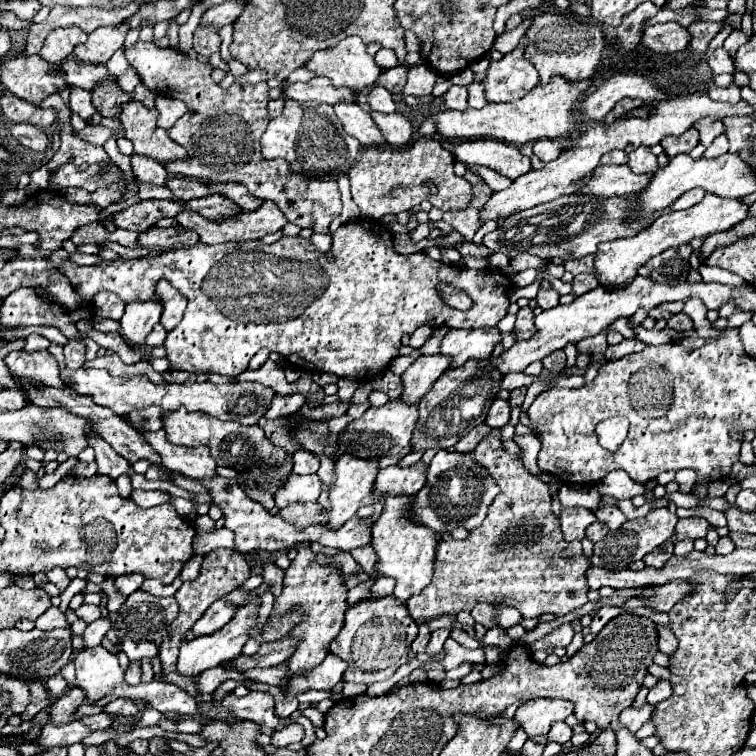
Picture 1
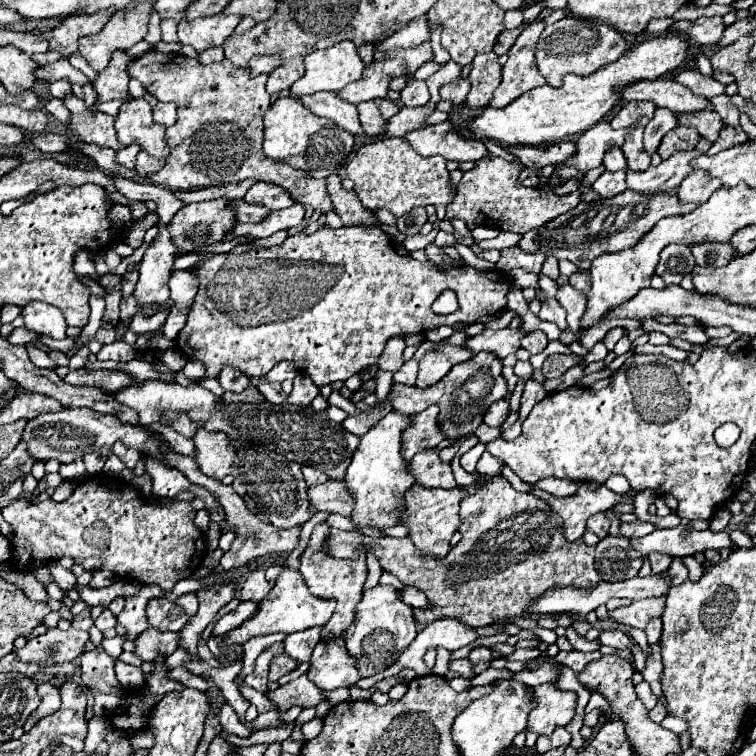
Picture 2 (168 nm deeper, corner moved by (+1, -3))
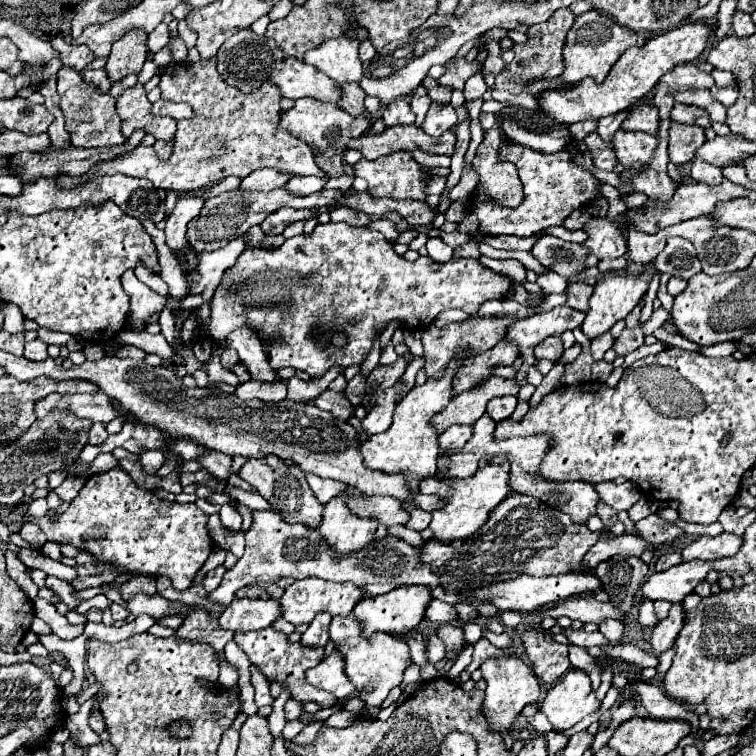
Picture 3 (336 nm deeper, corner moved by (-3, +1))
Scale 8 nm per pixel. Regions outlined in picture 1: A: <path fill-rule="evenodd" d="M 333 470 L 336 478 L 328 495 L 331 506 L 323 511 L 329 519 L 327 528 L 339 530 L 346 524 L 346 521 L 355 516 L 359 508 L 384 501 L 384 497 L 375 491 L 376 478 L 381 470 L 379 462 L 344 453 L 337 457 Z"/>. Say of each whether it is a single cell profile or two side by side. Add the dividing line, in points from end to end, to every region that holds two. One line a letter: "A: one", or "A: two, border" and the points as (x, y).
A: one

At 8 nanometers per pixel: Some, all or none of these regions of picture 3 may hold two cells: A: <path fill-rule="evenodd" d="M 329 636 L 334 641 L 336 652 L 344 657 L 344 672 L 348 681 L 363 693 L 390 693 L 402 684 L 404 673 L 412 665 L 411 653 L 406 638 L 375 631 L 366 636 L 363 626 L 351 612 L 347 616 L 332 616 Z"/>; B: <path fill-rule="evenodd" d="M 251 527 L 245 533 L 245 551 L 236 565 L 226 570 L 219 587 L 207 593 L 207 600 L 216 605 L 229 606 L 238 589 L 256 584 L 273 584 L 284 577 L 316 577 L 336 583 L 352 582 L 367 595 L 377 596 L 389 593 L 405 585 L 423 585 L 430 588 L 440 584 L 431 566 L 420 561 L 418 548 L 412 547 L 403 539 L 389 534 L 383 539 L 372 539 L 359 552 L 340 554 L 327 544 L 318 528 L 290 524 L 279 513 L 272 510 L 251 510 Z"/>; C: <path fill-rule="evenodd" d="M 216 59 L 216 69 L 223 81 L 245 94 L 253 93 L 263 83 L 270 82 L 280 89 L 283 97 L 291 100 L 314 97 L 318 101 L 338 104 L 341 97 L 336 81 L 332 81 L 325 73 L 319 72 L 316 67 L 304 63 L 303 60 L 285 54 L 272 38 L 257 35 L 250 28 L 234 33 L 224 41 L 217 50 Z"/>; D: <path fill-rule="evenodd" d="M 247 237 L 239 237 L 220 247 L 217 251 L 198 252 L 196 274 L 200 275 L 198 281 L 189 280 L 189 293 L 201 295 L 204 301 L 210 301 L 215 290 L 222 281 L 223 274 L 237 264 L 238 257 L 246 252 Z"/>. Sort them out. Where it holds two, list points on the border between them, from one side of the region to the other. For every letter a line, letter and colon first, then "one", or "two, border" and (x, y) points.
A: one
B: one
C: one
D: one

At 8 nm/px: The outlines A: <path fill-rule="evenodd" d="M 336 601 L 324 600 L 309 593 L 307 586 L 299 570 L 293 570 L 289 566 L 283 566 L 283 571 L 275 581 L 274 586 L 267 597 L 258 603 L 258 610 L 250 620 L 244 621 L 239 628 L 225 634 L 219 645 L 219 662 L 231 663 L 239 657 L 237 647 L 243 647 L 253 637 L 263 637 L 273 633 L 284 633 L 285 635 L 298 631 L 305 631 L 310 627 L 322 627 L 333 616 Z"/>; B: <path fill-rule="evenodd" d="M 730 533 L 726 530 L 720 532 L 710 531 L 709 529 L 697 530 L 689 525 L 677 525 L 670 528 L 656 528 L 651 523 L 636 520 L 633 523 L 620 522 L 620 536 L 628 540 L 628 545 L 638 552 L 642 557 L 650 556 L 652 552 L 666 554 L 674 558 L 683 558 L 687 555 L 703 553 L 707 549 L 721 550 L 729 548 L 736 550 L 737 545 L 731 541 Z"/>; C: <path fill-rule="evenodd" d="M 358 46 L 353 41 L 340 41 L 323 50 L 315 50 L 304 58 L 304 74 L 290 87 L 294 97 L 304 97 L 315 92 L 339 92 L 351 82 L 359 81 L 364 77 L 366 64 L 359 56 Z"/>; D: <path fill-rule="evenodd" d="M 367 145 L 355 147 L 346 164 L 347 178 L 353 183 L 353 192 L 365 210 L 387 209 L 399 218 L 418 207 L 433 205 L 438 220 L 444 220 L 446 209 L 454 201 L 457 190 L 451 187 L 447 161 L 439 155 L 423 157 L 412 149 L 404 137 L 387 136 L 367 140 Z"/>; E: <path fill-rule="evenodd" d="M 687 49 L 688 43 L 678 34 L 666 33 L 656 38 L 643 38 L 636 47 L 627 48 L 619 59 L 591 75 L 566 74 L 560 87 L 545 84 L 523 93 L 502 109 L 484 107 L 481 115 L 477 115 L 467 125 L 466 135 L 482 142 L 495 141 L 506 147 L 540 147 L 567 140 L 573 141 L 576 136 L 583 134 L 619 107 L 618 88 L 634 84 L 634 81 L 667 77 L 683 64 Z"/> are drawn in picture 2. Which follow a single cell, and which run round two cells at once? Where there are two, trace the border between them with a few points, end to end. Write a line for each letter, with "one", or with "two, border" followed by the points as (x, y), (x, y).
A: one
B: two, border (656, 528), (642, 536), (627, 539)
C: one
D: one
E: one

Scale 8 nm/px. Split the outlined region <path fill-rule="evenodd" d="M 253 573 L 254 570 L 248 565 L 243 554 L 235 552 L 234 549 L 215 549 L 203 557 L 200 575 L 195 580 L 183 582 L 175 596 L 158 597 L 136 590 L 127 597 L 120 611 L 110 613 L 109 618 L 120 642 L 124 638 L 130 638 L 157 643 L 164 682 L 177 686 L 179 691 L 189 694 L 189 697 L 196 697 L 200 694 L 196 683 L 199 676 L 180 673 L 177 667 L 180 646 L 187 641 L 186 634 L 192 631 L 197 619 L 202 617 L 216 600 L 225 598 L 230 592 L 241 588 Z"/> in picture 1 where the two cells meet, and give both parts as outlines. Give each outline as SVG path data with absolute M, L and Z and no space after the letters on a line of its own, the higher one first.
M215 549L203 557L200 575L195 580L183 582L182 586L177 590L175 598L179 604L179 613L175 621L172 622L171 629L164 635L161 645L159 645L158 658L160 658L164 682L169 682L169 684L177 686L179 691L189 694L189 697L196 697L200 694L198 684L196 683L199 676L181 674L179 667L177 667L180 646L187 641L186 634L192 631L192 627L195 626L197 619L202 617L204 612L216 600L225 598L230 592L241 588L251 578L253 573L254 570L246 562L244 555L235 552L234 549Z
M136 590L127 597L120 611L110 613L109 618L120 642L130 638L161 645L178 613L179 604L175 596L158 597Z

